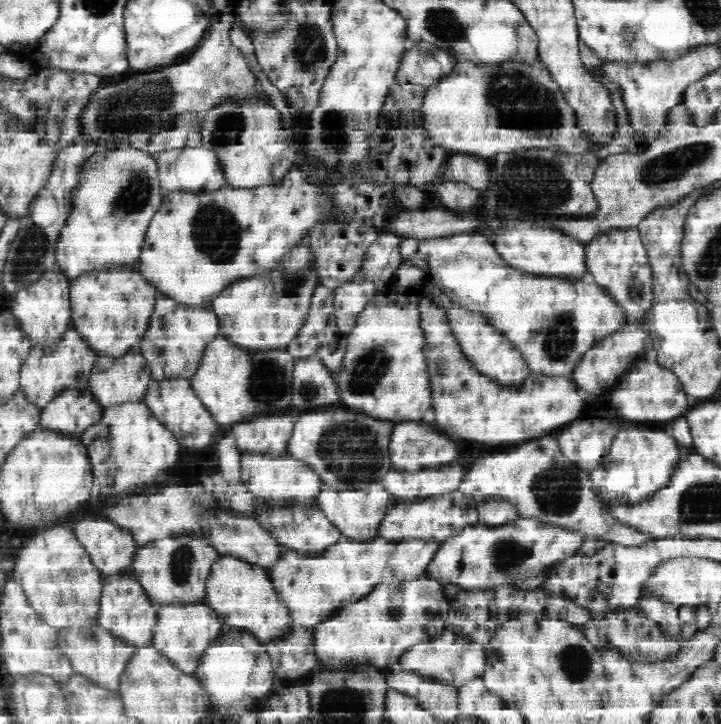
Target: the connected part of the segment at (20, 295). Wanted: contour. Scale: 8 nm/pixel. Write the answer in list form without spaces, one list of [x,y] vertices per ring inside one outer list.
[[[56,264],[50,270],[45,272],[34,282],[28,284],[26,287],[18,288],[17,292],[12,294],[11,309],[14,314],[21,320],[22,329],[30,335],[33,344],[42,344],[42,342],[58,341],[62,334],[69,328],[71,322],[71,301],[70,301],[70,278],[60,269],[60,265]]]

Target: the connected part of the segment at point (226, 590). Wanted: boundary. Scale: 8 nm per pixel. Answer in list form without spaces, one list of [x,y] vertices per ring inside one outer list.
[[[230,554],[219,555],[214,562],[206,580],[205,601],[216,610],[223,623],[247,628],[247,631],[253,632],[262,643],[284,634],[286,626],[292,621],[288,607],[278,596],[266,570]]]

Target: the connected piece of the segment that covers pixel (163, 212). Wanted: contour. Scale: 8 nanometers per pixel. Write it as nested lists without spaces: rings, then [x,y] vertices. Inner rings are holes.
[[[294,166],[286,173],[282,182],[278,182],[278,184],[274,185],[262,184],[254,188],[235,188],[225,184],[208,193],[194,192],[193,190],[170,190],[170,192],[166,192],[166,194],[163,195],[160,208],[158,208],[152,220],[150,220],[150,224],[148,224],[144,244],[142,244],[137,259],[136,269],[142,273],[150,283],[156,285],[158,291],[166,293],[168,297],[172,297],[172,299],[176,299],[178,302],[186,303],[186,305],[208,305],[224,287],[235,282],[236,278],[242,279],[243,277],[250,277],[265,272],[266,268],[264,268],[260,262],[256,262],[256,250],[260,250],[262,246],[266,248],[266,244],[270,242],[270,236],[272,236],[274,230],[278,230],[278,232],[282,234],[282,238],[284,238],[284,234],[286,234],[286,236],[290,234],[290,236],[292,236],[292,244],[294,244],[294,240],[298,240],[298,238],[302,238],[304,234],[307,234],[308,228],[310,228],[312,224],[316,224],[316,222],[320,222],[322,218],[328,216],[326,211],[322,211],[322,206],[324,206],[324,204],[326,204],[326,201],[324,201],[324,194],[320,193],[319,186],[306,180],[306,174]]]

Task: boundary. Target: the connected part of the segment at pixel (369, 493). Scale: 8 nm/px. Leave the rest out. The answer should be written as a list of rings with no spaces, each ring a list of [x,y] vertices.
[[[377,481],[367,483],[361,490],[337,490],[322,483],[316,498],[318,507],[343,535],[362,540],[377,536],[378,524],[393,501],[392,494],[387,491],[384,484]]]

